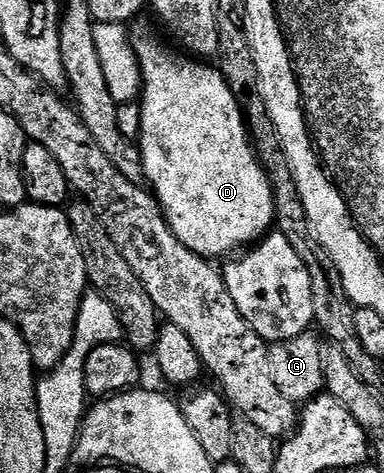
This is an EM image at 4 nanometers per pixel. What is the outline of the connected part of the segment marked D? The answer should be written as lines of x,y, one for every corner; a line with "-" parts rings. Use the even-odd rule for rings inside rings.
135,27
131,28
130,38
140,66
142,84
138,100
141,109
138,146
144,166
142,175
145,180
148,178
147,186
160,204
164,219
174,237
178,237
186,249
209,261
220,261
241,249
251,248
273,230
276,210
272,182
252,146
240,102
234,97
230,85
226,85
219,66
207,67
204,64
207,62
199,58
189,57
179,50
171,51
158,36
151,35
144,27

